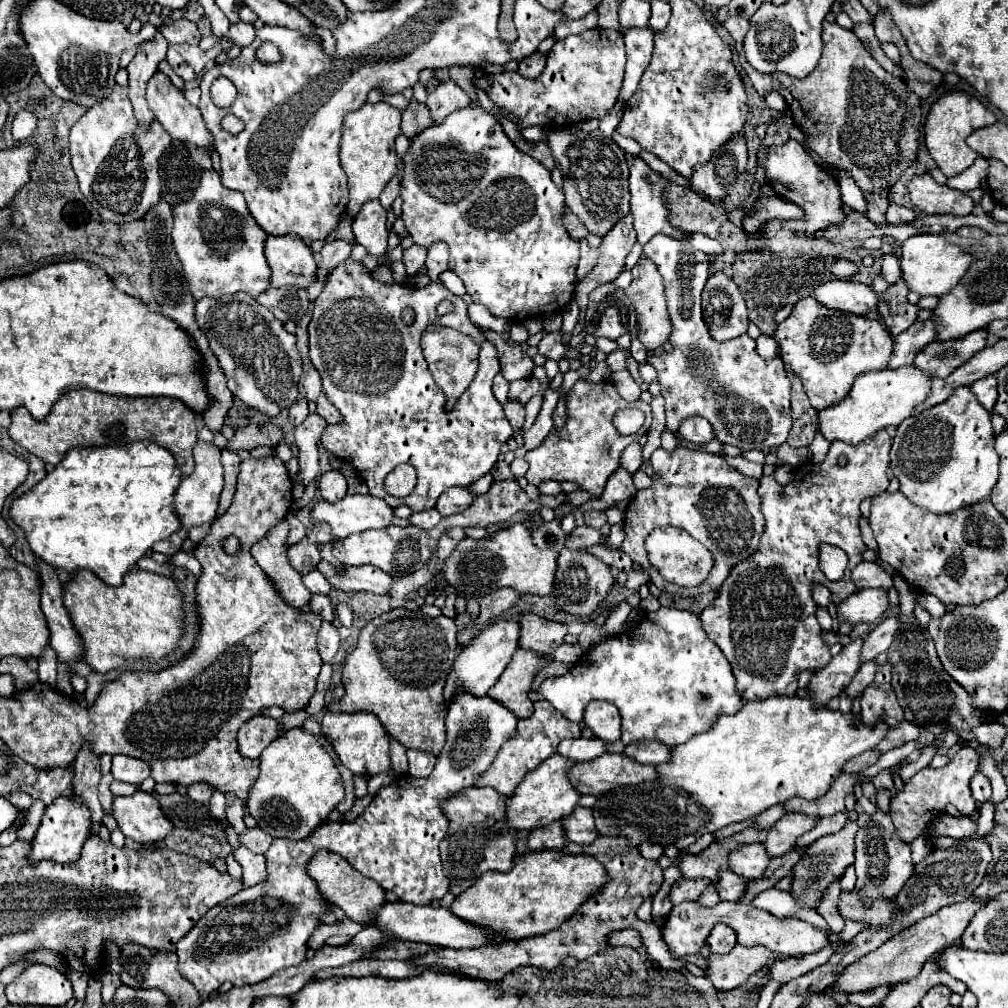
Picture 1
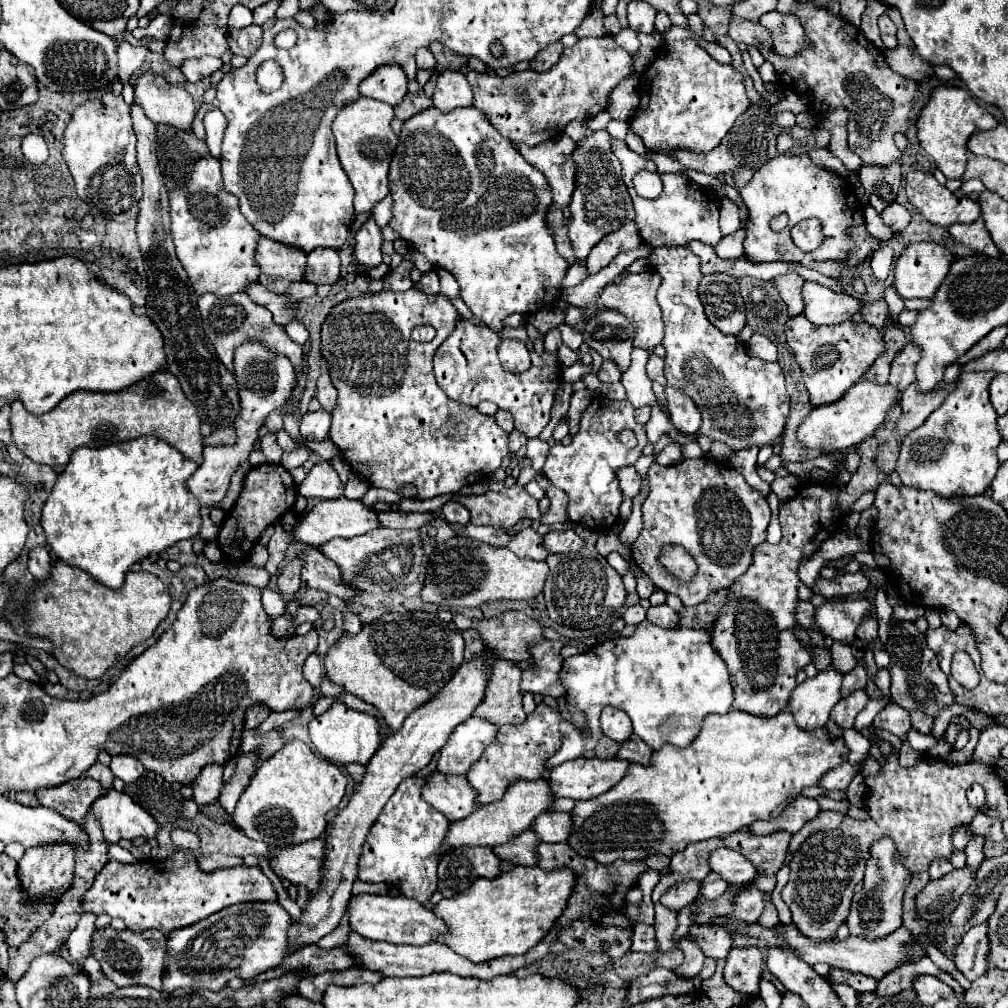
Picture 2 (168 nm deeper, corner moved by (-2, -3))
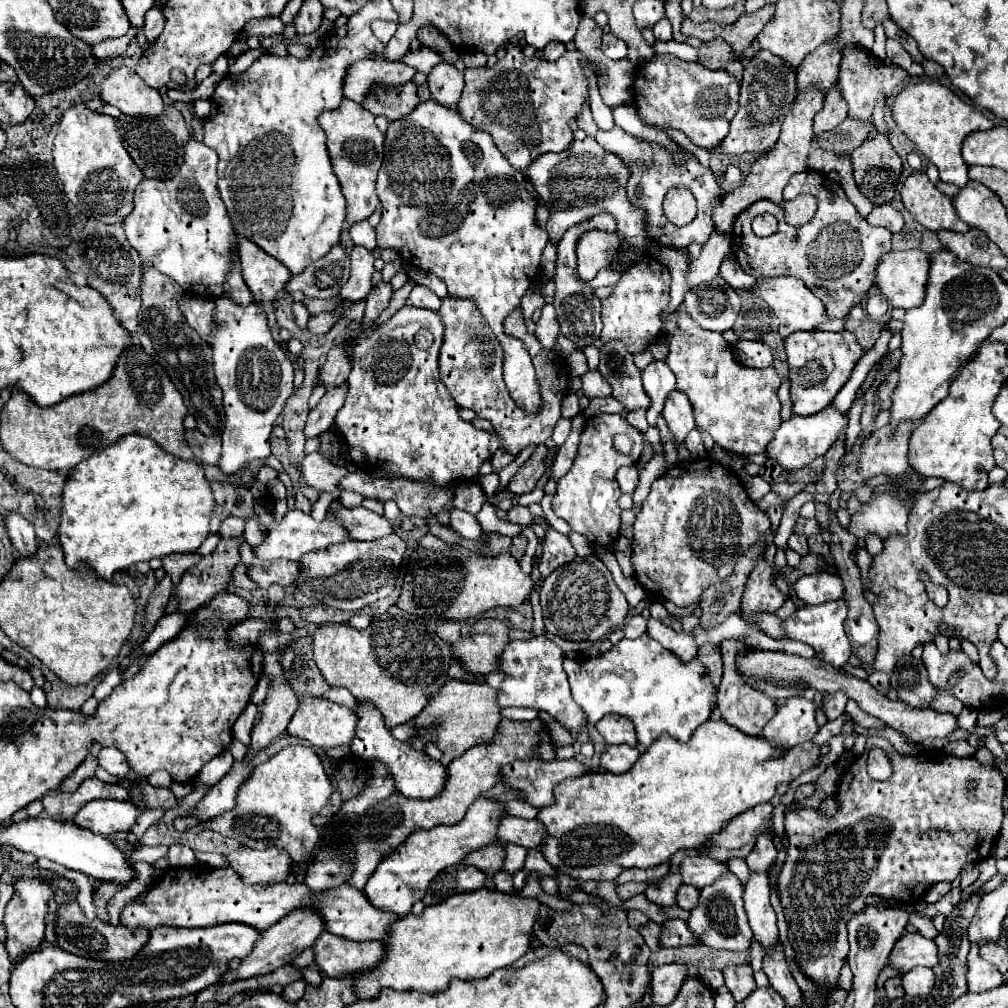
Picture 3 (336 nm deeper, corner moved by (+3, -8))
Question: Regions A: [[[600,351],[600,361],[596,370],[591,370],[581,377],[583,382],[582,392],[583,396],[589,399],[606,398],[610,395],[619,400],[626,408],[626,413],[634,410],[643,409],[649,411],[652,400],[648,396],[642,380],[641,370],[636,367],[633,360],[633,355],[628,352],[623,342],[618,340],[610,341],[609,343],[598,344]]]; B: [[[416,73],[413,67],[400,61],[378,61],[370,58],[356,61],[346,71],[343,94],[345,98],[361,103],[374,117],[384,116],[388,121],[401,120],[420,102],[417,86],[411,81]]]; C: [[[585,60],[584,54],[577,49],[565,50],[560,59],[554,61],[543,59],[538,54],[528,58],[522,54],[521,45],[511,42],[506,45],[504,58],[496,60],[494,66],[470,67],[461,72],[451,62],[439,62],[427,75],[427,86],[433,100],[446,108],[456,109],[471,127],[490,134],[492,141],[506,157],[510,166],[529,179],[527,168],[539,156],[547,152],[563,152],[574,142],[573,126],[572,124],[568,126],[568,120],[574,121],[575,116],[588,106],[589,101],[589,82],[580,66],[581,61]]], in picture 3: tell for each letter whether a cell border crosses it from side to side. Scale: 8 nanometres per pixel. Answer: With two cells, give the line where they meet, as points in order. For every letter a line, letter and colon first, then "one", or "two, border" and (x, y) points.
A: two, border (597, 368), (597, 371), (609, 384), (612, 394)
B: two, border (411, 81), (393, 86), (376, 83), (367, 92), (361, 103)
C: two, border (463, 72), (464, 84), (455, 108)

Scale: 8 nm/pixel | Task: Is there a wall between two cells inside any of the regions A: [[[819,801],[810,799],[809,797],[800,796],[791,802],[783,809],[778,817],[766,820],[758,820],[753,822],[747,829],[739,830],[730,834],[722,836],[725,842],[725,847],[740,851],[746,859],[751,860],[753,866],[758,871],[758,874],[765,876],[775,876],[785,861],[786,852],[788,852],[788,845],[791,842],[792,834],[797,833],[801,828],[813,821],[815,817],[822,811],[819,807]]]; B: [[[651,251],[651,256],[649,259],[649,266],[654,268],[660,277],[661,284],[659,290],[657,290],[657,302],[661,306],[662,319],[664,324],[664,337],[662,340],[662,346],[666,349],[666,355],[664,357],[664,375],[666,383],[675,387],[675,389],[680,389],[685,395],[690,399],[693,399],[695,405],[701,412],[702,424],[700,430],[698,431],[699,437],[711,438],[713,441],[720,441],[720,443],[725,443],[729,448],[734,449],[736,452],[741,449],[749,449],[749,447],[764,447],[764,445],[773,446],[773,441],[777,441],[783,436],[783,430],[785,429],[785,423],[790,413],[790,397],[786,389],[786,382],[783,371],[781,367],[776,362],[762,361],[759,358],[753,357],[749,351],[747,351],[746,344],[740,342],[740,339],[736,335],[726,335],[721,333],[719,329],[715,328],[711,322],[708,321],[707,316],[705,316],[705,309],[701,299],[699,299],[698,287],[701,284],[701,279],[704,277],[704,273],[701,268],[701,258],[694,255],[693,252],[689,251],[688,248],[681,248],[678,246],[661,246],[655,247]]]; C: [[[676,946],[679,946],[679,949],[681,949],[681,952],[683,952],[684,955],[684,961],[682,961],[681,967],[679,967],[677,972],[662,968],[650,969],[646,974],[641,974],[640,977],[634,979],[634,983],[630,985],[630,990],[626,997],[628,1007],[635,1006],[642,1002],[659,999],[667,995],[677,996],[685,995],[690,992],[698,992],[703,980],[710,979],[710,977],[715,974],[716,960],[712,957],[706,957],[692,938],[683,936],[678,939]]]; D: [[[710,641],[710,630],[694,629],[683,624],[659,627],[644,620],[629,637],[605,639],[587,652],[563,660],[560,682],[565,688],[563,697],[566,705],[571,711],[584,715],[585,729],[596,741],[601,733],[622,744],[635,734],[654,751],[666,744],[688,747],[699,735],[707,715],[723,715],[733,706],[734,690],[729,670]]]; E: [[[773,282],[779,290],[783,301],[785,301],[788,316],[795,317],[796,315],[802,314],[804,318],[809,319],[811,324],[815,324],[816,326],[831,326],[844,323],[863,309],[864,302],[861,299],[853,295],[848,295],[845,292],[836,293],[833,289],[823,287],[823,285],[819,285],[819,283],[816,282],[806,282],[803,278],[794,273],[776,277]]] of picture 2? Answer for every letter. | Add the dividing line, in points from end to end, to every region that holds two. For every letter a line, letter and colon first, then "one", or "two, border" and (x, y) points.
A: two, border (746, 829), (755, 834), (769, 834), (775, 830), (786, 830), (791, 834)
B: one
C: two, border (706, 957), (699, 973), (694, 977), (685, 977), (675, 972)
D: two, border (600, 732), (599, 713), (609, 704), (625, 713), (631, 722), (633, 733)
E: two, border (806, 282), (801, 289), (801, 298), (804, 303), (802, 313)

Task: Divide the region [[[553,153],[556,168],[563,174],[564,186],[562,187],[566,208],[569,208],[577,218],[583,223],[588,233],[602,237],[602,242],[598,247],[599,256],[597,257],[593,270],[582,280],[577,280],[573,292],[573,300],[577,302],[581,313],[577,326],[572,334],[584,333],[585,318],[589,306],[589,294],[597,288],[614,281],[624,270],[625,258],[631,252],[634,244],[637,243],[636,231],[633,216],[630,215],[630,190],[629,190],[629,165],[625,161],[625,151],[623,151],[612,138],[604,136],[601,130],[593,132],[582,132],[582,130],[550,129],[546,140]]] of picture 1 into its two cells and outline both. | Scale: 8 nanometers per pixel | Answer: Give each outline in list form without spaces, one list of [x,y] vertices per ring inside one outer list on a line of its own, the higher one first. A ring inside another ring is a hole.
[[[550,129],[546,140],[556,168],[563,174],[566,208],[583,223],[588,233],[603,236],[621,218],[630,215],[629,165],[623,151],[601,130]]]
[[[632,215],[625,216],[615,223],[615,226],[602,236],[602,242],[598,247],[597,257],[593,270],[582,280],[577,280],[573,292],[573,300],[577,302],[581,313],[577,326],[572,334],[584,333],[585,318],[589,306],[589,294],[597,288],[614,281],[624,270],[625,258],[637,243],[634,219]]]

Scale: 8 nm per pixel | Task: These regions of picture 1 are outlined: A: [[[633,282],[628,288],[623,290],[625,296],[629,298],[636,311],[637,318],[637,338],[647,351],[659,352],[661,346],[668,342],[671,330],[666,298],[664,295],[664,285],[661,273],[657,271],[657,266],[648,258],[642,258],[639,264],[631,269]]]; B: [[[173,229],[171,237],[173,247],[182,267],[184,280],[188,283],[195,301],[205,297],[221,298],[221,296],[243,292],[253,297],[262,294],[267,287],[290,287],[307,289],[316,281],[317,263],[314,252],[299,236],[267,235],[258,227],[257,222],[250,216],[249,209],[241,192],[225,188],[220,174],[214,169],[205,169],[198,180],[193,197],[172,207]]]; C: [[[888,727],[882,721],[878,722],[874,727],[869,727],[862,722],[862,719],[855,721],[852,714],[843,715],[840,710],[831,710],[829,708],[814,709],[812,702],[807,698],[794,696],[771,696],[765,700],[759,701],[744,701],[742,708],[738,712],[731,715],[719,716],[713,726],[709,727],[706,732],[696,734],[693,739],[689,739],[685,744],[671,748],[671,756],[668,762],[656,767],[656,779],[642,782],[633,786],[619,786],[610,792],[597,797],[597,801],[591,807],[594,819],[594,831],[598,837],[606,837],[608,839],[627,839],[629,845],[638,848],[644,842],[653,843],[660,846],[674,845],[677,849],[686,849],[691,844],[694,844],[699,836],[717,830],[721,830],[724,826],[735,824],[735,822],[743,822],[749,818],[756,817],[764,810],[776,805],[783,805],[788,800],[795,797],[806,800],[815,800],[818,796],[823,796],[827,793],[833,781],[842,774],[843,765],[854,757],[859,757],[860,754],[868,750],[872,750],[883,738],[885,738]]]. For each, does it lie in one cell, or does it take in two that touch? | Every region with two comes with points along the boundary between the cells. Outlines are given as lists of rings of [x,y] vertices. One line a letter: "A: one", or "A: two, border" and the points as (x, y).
A: one
B: two, border (267, 235), (264, 239), (263, 252), (270, 269), (268, 278), (270, 284)
C: one

